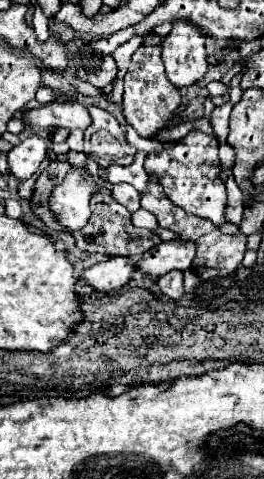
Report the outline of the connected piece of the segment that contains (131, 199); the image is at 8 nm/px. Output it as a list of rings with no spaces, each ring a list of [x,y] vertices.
[[[114,184],[112,186],[112,196],[122,206],[126,206],[130,212],[136,212],[140,208],[140,192],[130,184]]]

